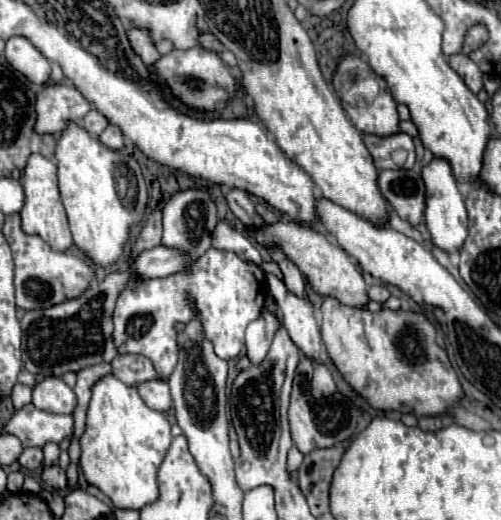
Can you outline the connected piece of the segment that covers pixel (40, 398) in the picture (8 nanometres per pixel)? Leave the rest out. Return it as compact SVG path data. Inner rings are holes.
M47 376L33 388L33 404L45 412L71 414L77 406L77 396L61 378Z

